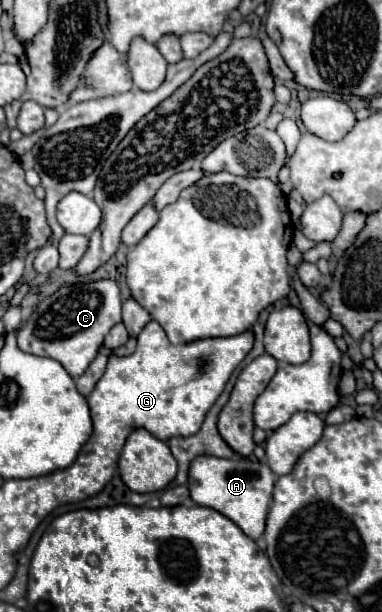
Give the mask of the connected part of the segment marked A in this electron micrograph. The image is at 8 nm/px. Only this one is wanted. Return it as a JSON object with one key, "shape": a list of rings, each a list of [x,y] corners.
{"shape":[[[199,455],[199,459],[193,459],[187,479],[191,499],[197,505],[211,507],[227,515],[251,539],[259,539],[265,531],[265,519],[273,497],[273,483],[275,483],[275,473],[267,467],[265,461],[251,457],[215,459],[213,455]]]}

